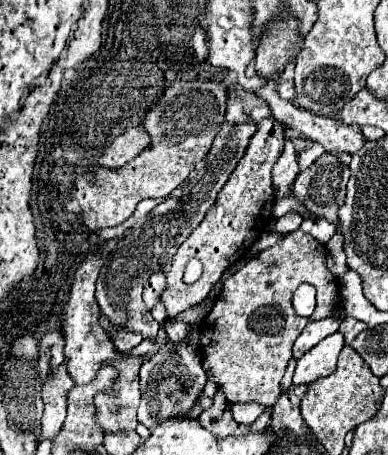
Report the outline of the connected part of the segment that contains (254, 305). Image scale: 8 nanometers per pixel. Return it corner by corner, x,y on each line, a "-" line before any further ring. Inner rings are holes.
301,230
287,234
275,246
259,252
257,258
249,260
225,282
199,328
199,354
205,374
229,402
255,400
271,408
281,394
279,382
291,360
293,342
309,320
321,320
331,314
337,300
339,284
325,266
325,246
-
303,282
317,290
317,308
311,318
295,314
291,306
293,292

